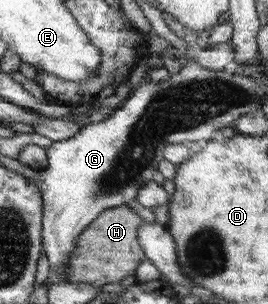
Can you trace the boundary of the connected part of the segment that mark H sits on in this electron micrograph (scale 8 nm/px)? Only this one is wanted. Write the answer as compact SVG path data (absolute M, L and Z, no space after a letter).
M127 204L105 210L81 237L77 239L77 249L69 258L69 282L88 283L102 288L108 283L119 283L121 279L134 275L139 263L145 259L145 250L139 242L139 228L145 223Z

